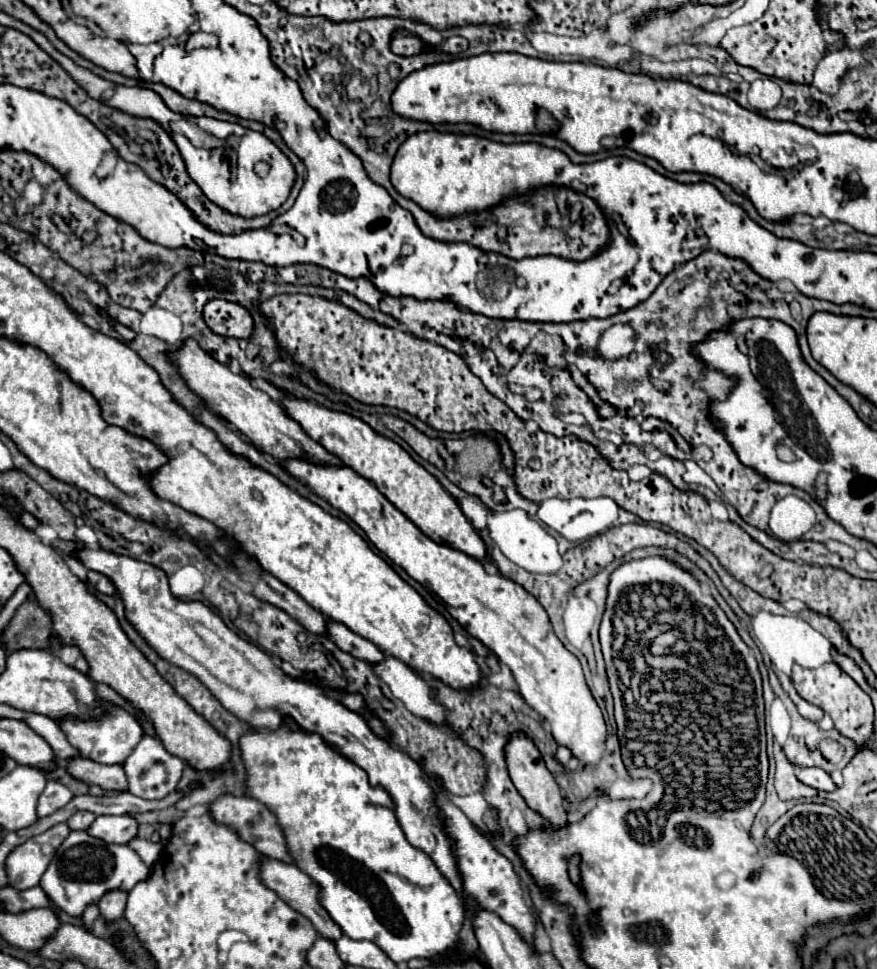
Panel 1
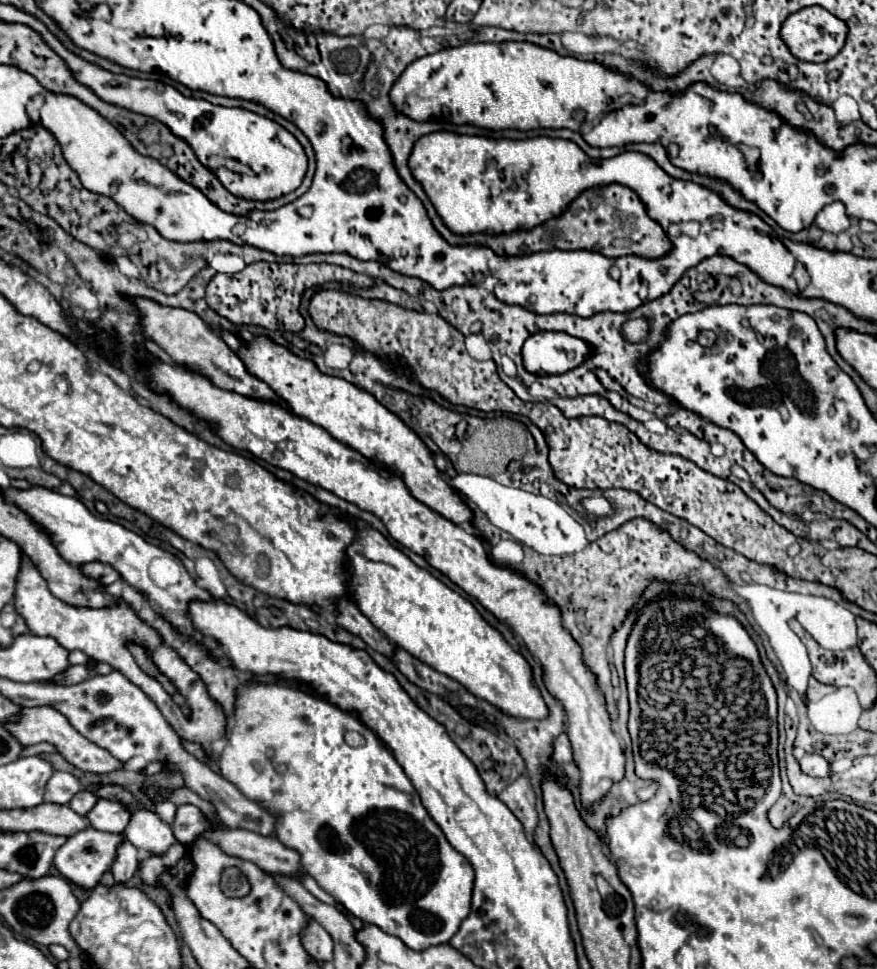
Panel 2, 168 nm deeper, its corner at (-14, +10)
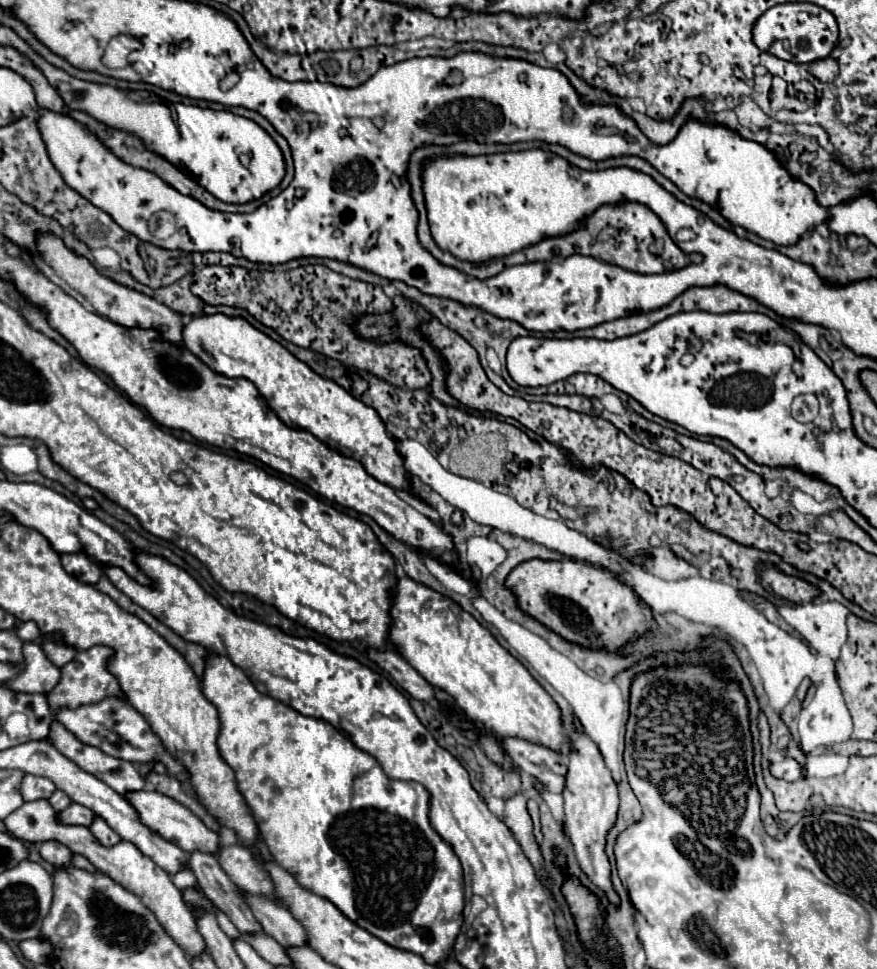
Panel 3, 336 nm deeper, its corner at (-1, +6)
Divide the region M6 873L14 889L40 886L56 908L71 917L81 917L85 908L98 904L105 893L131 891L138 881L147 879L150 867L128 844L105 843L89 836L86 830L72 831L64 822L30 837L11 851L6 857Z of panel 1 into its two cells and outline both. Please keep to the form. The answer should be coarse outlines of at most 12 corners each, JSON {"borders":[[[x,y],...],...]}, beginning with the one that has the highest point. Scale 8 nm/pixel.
{"borders":[[[54,825],[6,857],[10,886],[39,886],[72,829]],[[70,831],[39,886],[81,917],[150,867],[128,844]]]}

